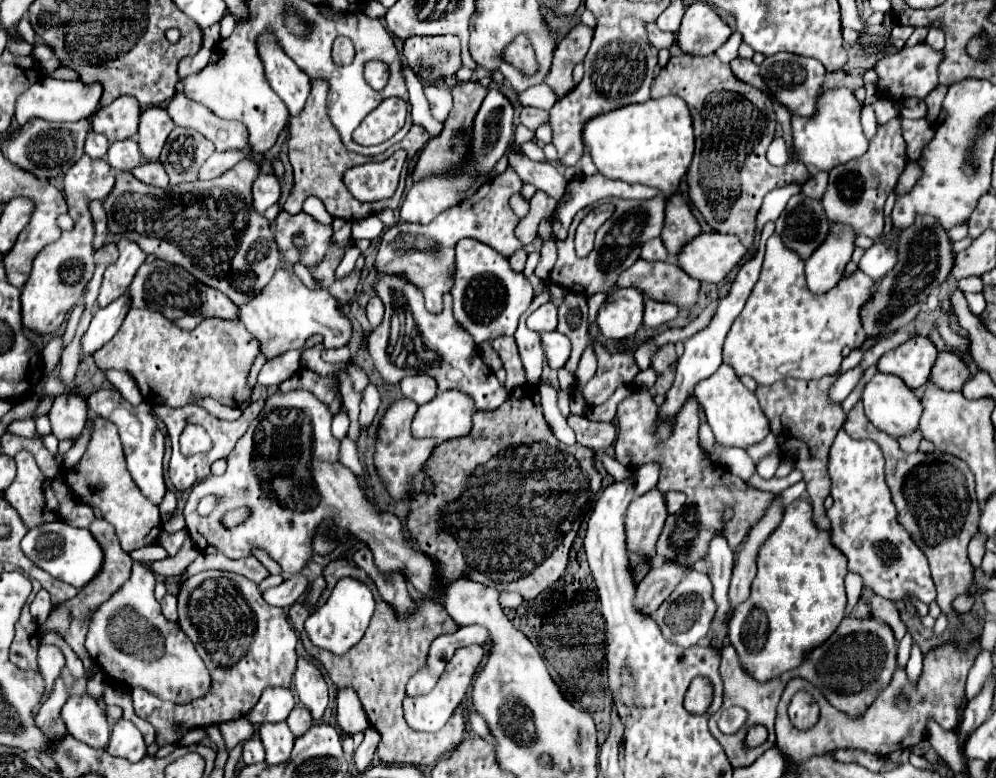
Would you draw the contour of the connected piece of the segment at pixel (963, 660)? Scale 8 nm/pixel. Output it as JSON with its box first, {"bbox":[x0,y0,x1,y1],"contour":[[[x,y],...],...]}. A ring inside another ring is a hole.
{"bbox":[776,642,980,762],"contour":[[[974,642],[970,648],[960,650],[956,644],[946,644],[938,650],[932,650],[924,658],[924,672],[918,680],[918,686],[912,686],[904,670],[896,670],[892,682],[882,690],[882,694],[874,700],[870,710],[862,718],[846,718],[840,710],[834,710],[834,706],[828,704],[828,700],[822,696],[818,688],[814,688],[808,680],[802,678],[792,678],[788,686],[784,688],[784,694],[778,704],[778,718],[776,718],[776,738],[778,738],[778,748],[790,758],[792,762],[804,762],[812,756],[822,756],[838,748],[858,748],[866,750],[878,756],[888,756],[888,752],[902,750],[902,748],[912,748],[918,742],[924,740],[926,736],[926,722],[934,718],[944,730],[954,730],[960,722],[958,706],[964,700],[964,684],[966,684],[966,674],[972,668],[976,656],[978,656],[980,644]],[[800,688],[810,690],[814,694],[816,702],[820,704],[820,718],[814,724],[814,728],[808,730],[798,730],[792,726],[788,718],[788,698],[792,698]],[[904,694],[908,700],[906,712],[896,706],[896,696]]]}

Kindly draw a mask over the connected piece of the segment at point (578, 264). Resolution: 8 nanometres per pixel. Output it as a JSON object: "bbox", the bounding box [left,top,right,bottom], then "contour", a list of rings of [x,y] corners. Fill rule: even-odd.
{"bbox":[538,196,666,298],"contour":[[[664,196],[650,198],[646,202],[618,200],[618,214],[614,214],[614,218],[610,218],[610,222],[606,222],[598,230],[596,246],[586,258],[578,258],[576,252],[572,252],[576,224],[572,224],[570,234],[568,234],[566,240],[558,240],[554,236],[554,232],[552,232],[550,222],[542,220],[540,222],[540,230],[538,230],[540,240],[554,240],[556,246],[558,246],[558,262],[556,262],[554,270],[550,272],[550,282],[554,282],[558,286],[564,286],[570,292],[574,290],[576,294],[582,294],[586,298],[590,298],[596,292],[614,290],[618,276],[624,270],[628,270],[640,258],[642,244],[652,240],[652,238],[656,238],[656,236],[660,236],[662,222],[664,222],[664,206],[666,206],[666,198]]]}

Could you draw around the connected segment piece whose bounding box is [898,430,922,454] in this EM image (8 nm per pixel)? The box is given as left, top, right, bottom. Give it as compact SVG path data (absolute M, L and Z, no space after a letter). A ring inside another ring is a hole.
M916 430L916 434L910 434L910 436L906 436L906 438L898 438L898 444L900 444L900 450L902 450L902 452L910 454L910 452L916 452L916 450L918 450L920 440L922 440L922 436L920 436L920 432Z

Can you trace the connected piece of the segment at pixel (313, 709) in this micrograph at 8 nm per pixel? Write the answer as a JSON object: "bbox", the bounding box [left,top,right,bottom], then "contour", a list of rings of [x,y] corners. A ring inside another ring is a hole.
{"bbox":[294,658,328,722],"contour":[[[298,658],[298,666],[294,672],[294,690],[298,700],[310,710],[312,718],[318,722],[328,706],[328,686],[320,670],[304,658]]]}

